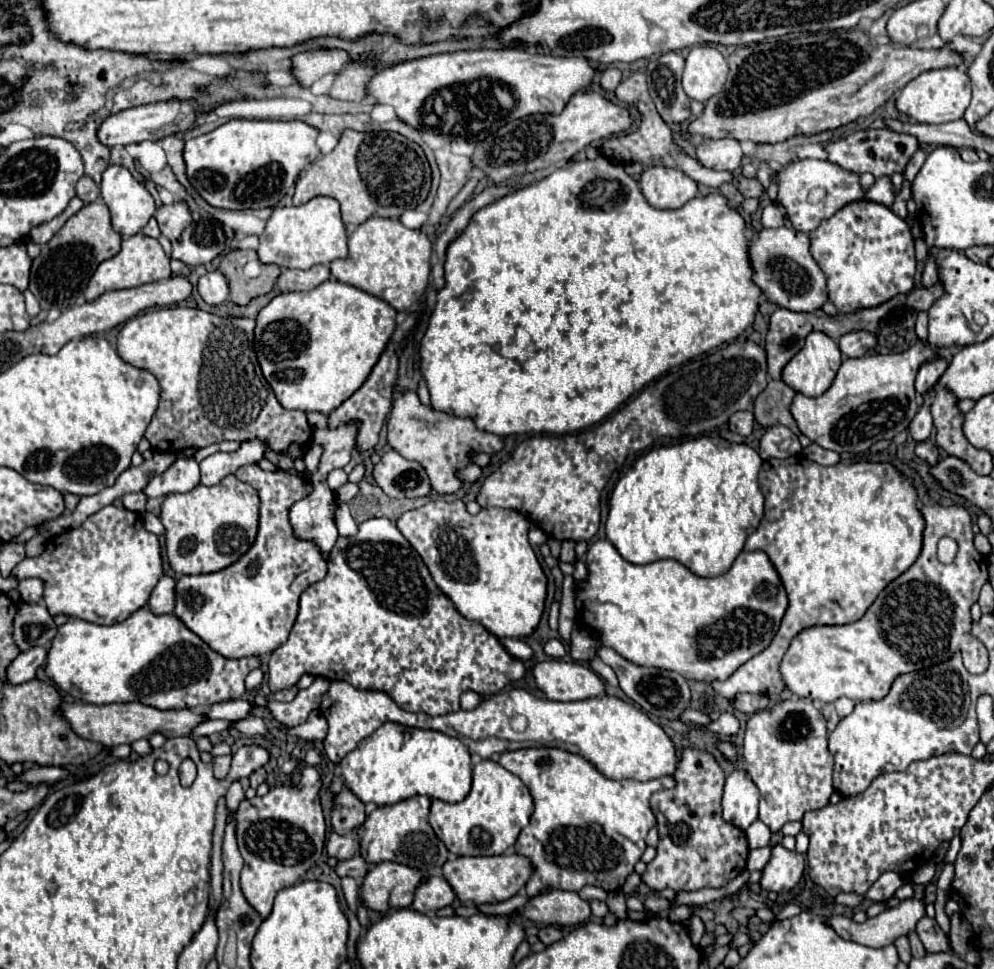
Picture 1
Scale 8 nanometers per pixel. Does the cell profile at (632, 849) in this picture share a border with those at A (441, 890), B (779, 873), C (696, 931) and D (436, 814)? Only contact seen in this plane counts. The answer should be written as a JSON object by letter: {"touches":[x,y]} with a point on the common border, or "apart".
{"A":"apart","B":"apart","C":"apart","D":{"touches":[529,793]}}

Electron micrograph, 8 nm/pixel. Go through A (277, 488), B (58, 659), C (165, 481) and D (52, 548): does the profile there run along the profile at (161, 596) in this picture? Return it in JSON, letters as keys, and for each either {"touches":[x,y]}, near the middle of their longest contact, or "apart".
{"A":{"touches":[174,594]},"B":{"touches":[156,613]},"C":"apart","D":{"touches":[152,589]}}

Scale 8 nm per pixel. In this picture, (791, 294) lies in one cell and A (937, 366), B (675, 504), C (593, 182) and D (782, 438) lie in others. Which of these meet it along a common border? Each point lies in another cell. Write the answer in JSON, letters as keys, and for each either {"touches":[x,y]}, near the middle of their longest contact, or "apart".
{"A":"apart","B":"apart","C":{"touches":[753,271]},"D":"apart"}

